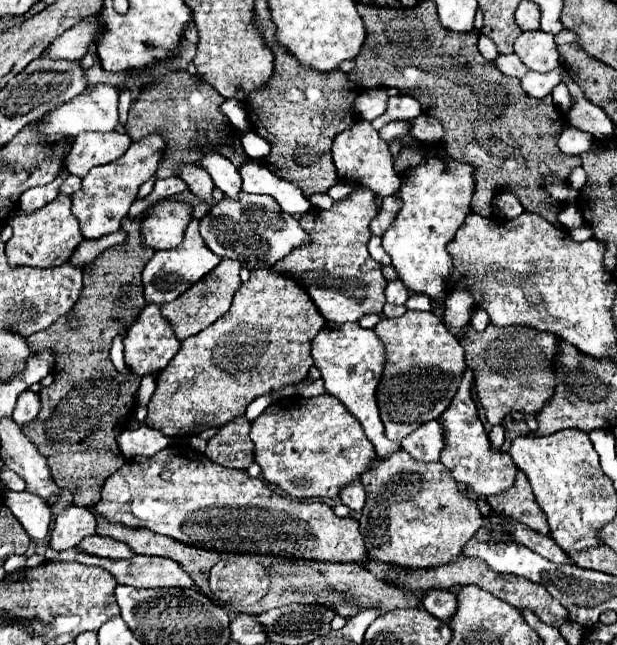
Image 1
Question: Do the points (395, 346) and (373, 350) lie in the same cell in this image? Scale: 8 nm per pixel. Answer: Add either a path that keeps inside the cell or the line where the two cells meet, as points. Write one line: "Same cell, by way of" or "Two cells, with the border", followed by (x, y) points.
Two cells, with the border (374, 328), (374, 331), (384, 342), (386, 348), (384, 374), (376, 393), (380, 417), (385, 429)

